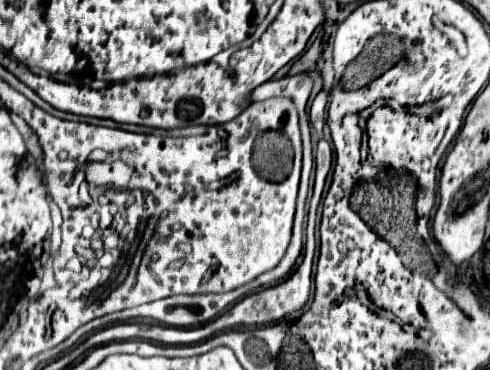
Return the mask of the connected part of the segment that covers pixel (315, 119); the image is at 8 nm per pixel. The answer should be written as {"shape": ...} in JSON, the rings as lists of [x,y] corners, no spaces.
{"shape":[[[321,91],[313,99],[313,105],[311,105],[311,111],[309,111],[309,121],[315,127],[315,131],[319,131],[319,133],[323,131],[323,125],[325,125],[325,105],[327,105],[327,93]]]}

